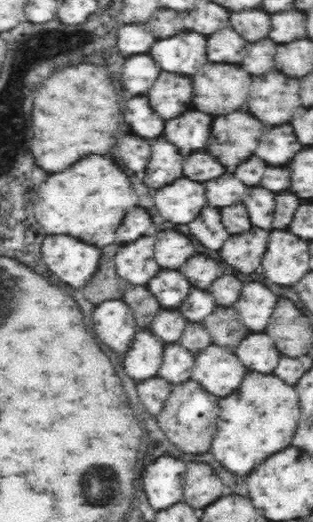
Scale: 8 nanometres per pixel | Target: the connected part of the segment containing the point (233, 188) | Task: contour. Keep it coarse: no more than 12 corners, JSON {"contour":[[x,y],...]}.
{"contour":[[229,172],[203,182],[209,206],[243,200],[247,186]]}

